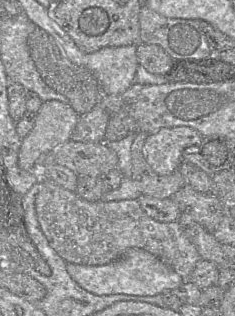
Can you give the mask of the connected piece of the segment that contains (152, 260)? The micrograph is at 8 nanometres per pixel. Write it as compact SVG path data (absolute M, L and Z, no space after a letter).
M130 248L118 259L104 265L67 263L72 279L84 290L98 295L156 296L171 292L184 283L184 279L153 254Z

